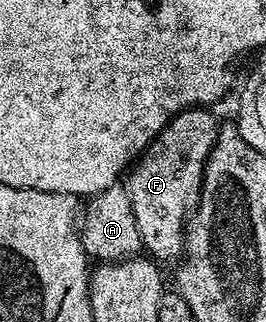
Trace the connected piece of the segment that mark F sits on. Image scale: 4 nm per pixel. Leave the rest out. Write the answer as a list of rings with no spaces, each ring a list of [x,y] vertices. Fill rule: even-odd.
[[[199,106],[185,109],[171,118],[125,177],[124,187],[130,195],[132,214],[136,214],[142,247],[155,261],[177,261],[183,255],[188,217],[198,207],[206,160],[220,127],[220,120],[210,112],[213,111],[209,107]]]

